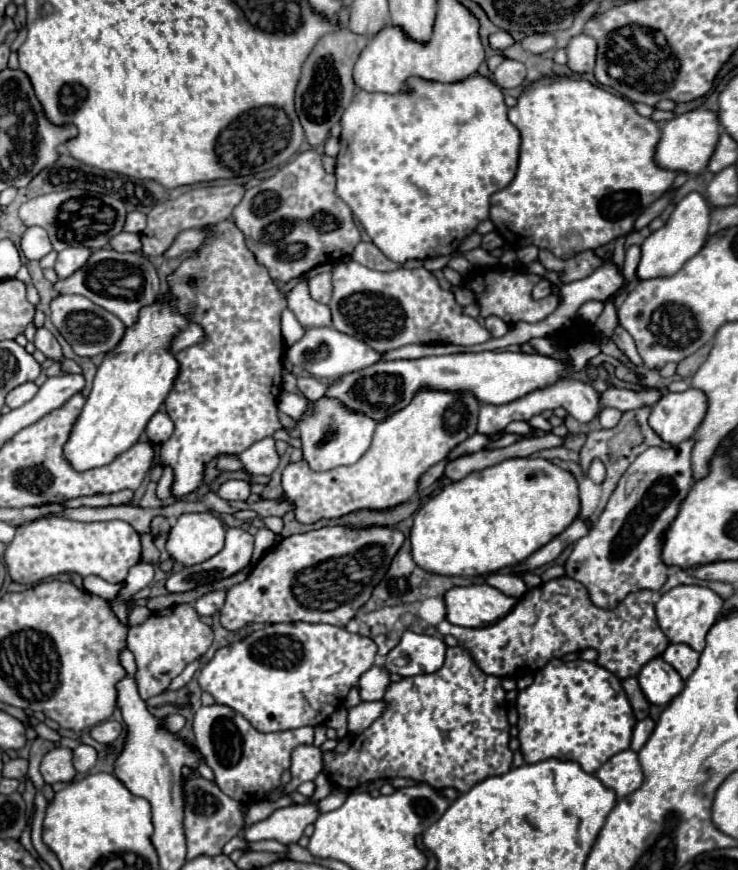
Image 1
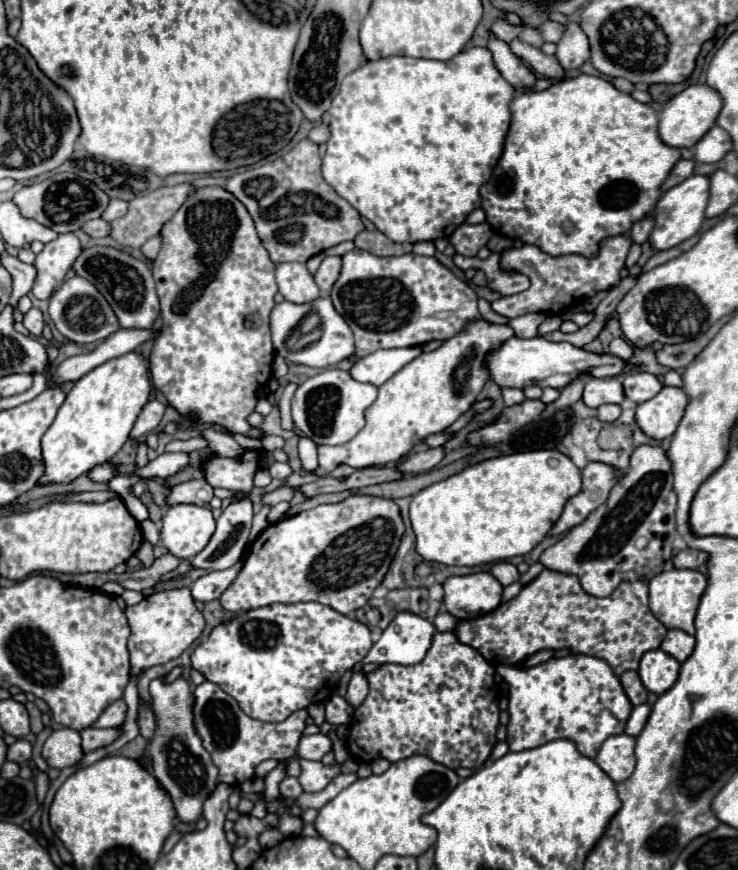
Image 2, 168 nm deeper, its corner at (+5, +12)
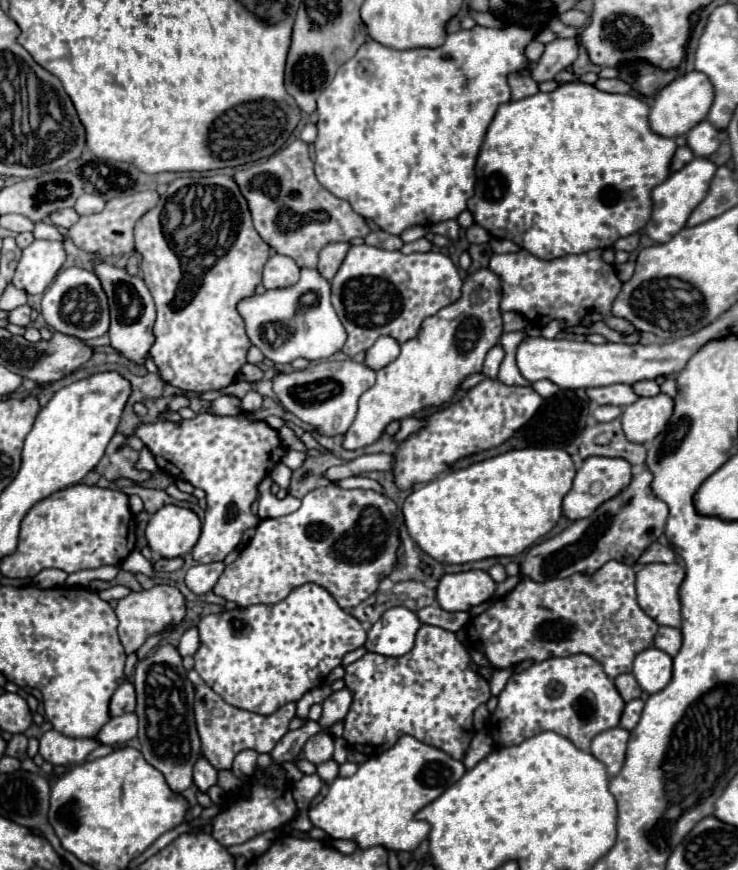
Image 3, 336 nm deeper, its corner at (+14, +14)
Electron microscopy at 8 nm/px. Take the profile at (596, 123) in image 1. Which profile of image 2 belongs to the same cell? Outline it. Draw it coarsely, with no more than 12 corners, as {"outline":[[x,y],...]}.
{"outline":[[578,75],[516,95],[492,229],[596,255],[660,199],[658,113]]}

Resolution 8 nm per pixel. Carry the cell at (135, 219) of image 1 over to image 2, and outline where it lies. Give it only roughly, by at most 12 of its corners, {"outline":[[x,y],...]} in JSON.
{"outline":[[112,199],[102,219],[120,219],[126,215],[128,203]]}

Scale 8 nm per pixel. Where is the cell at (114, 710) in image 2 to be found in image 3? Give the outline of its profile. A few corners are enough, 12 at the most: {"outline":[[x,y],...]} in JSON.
{"outline":[[125,681],[111,697],[111,715],[135,711],[133,683]]}

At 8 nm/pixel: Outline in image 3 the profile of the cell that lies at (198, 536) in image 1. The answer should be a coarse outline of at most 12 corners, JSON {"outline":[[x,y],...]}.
{"outline":[[165,505],[147,525],[149,547],[165,559],[187,555],[199,517]]}

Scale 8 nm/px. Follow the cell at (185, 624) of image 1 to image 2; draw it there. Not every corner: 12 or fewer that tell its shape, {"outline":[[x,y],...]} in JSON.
{"outline":[[188,587],[126,609],[130,677],[204,631]]}

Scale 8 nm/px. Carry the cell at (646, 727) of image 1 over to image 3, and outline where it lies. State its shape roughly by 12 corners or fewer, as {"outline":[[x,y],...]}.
{"outline":[[643,699],[625,705],[621,727],[631,731],[643,711]]}

